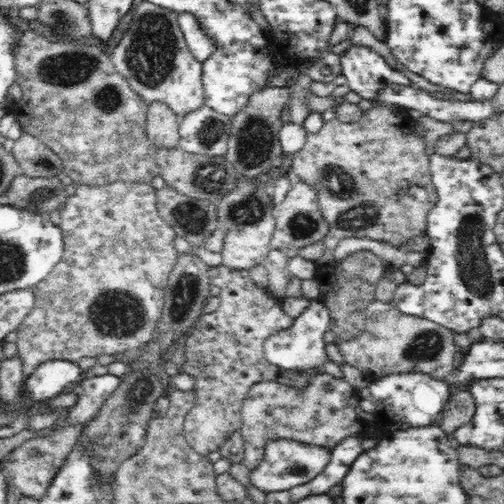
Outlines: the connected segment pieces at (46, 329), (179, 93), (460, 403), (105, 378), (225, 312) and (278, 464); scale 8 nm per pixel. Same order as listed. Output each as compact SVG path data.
M147 179L136 180L116 180L108 185L78 185L72 194L66 194L65 199L60 206L50 210L49 216L54 219L64 234L65 250L62 260L56 264L55 268L43 278L42 281L37 282L33 286L35 294L35 305L24 317L24 320L17 328L17 342L18 353L24 357L24 373L28 376L33 370L43 362L48 361L72 361L80 362L82 358L97 358L102 354L116 354L117 352L124 352L125 350L143 345L150 341L153 334L157 330L157 323L162 316L164 304L166 304L166 290L168 290L168 282L170 274L177 265L179 259L178 250L176 250L176 238L179 236L172 227L171 223L163 217L160 213L158 202L159 190L156 186L151 184Z
M148 1L136 4L128 30L112 50L112 60L116 70L132 82L132 88L140 92L147 102L162 100L182 116L205 102L202 85L204 66L188 47L178 18L179 13L172 9L165 9Z
M459 391L450 397L443 413L441 414L441 426L452 437L456 430L468 426L475 413L475 400L470 391Z
M107 373L105 375L84 379L73 390L78 394L78 403L69 409L62 410L70 424L79 423L94 416L101 404L118 389L121 378Z
M222 264L218 267L211 267L208 276L211 284L216 284L220 288L220 306L214 313L204 313L193 324L192 329L186 333L187 339L184 346L186 357L188 357L184 372L194 375L198 382L195 389L198 393L198 406L188 414L187 420L184 422L184 434L192 448L205 455L218 450L233 432L242 428L243 403L254 386L264 382L276 382L290 387L294 386L298 392L304 392L309 388L308 382L302 381L300 377L289 376L288 373L269 364L265 358L264 346L268 338L287 329L293 323L293 318L281 308L280 314L278 314L278 310L276 310L278 303L267 297L264 288L254 284L250 271L232 270Z
M280 437L265 440L263 444L263 461L258 466L258 470L250 474L250 480L253 486L258 487L264 492L281 491L293 486L306 484L315 476L318 476L332 462L332 452L334 452L334 446L331 445L306 443L296 439Z

